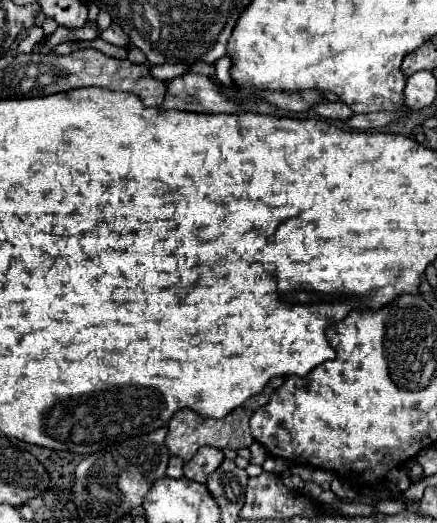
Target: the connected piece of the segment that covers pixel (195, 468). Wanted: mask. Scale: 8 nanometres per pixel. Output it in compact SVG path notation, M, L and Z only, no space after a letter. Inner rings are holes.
M202 447L188 463L184 463L184 477L196 483L206 483L208 475L220 467L224 461L224 453L216 447Z

